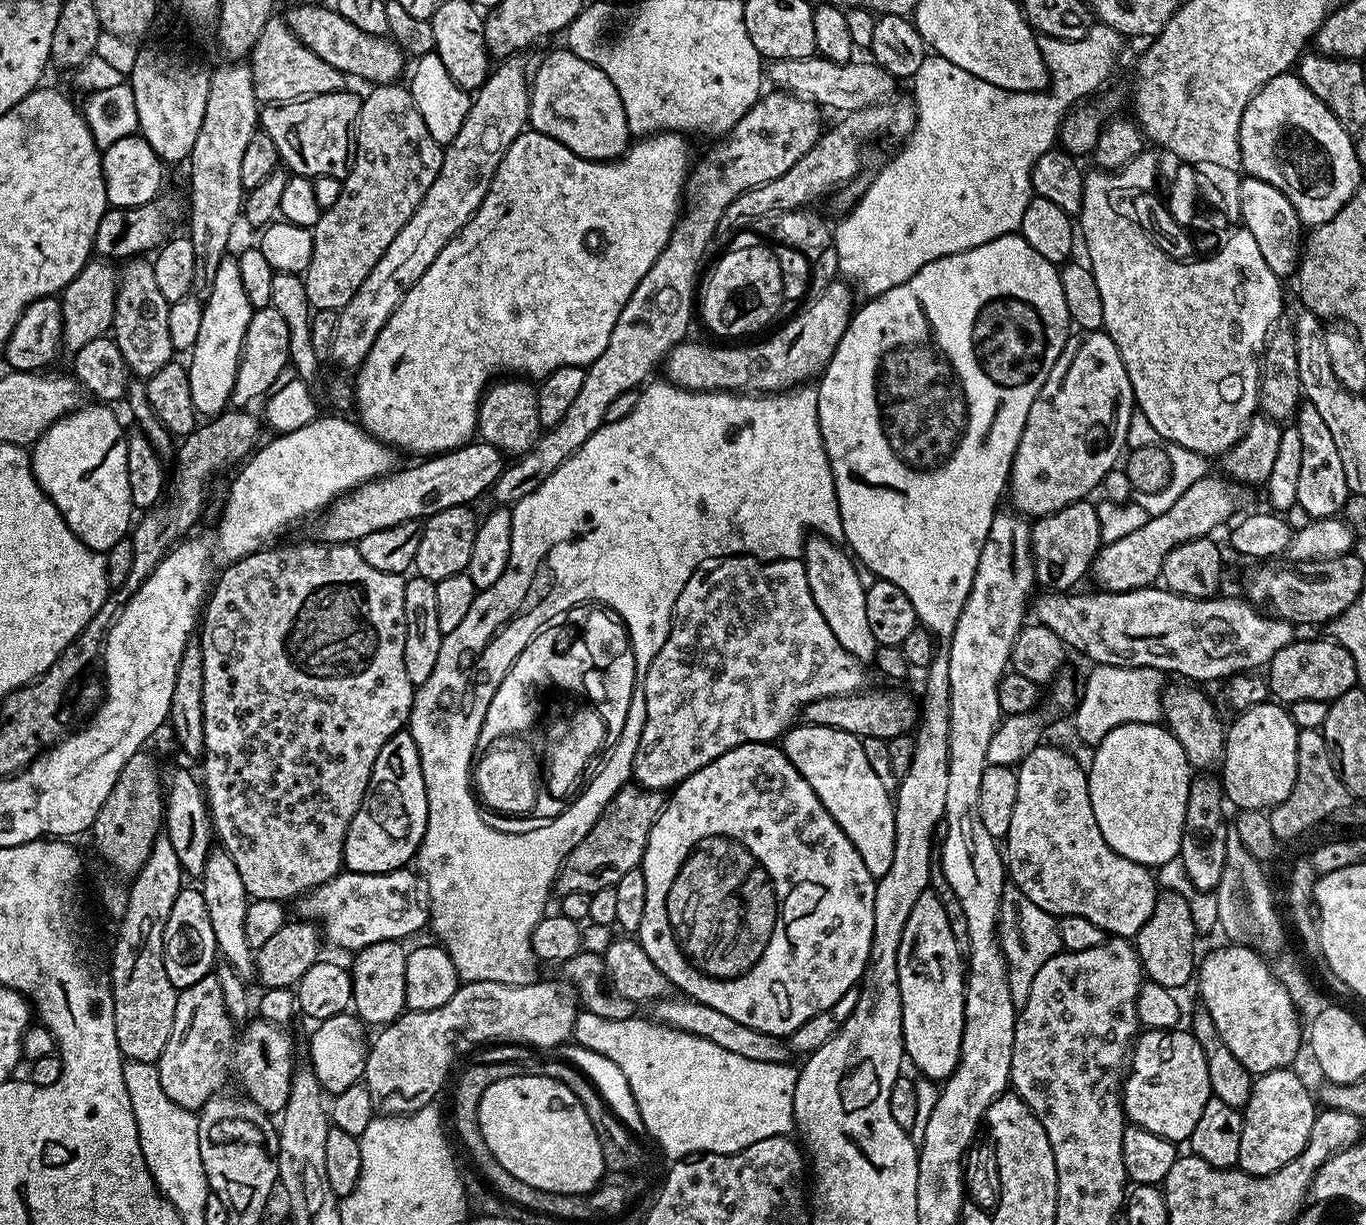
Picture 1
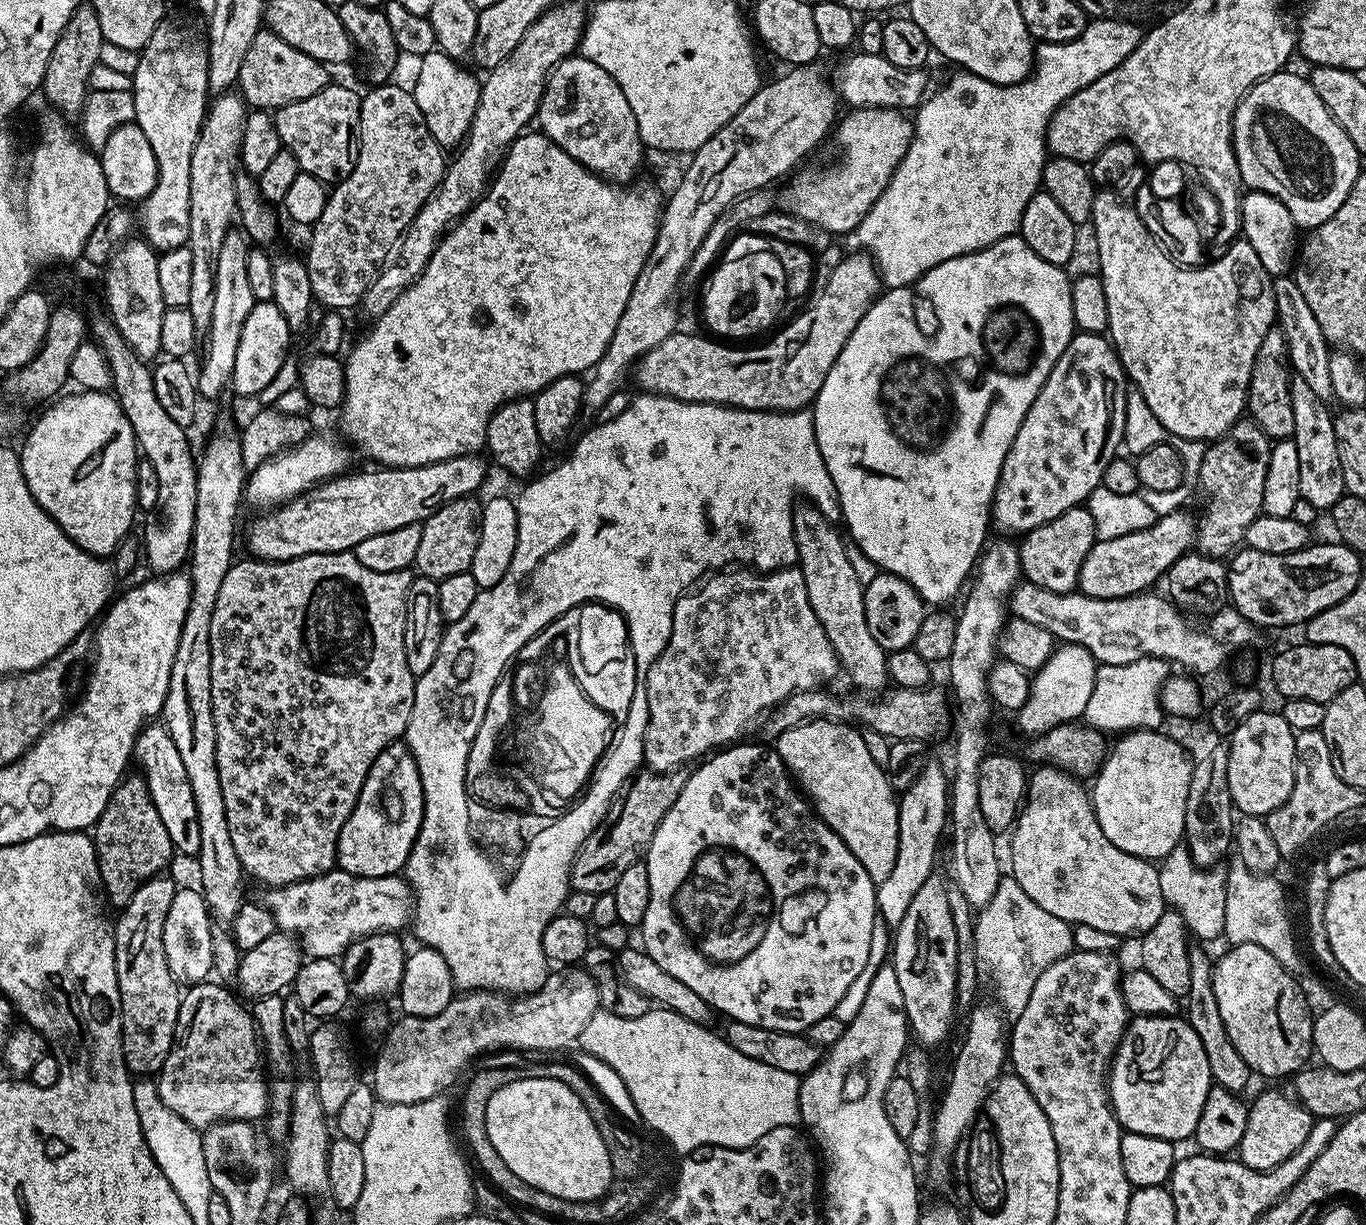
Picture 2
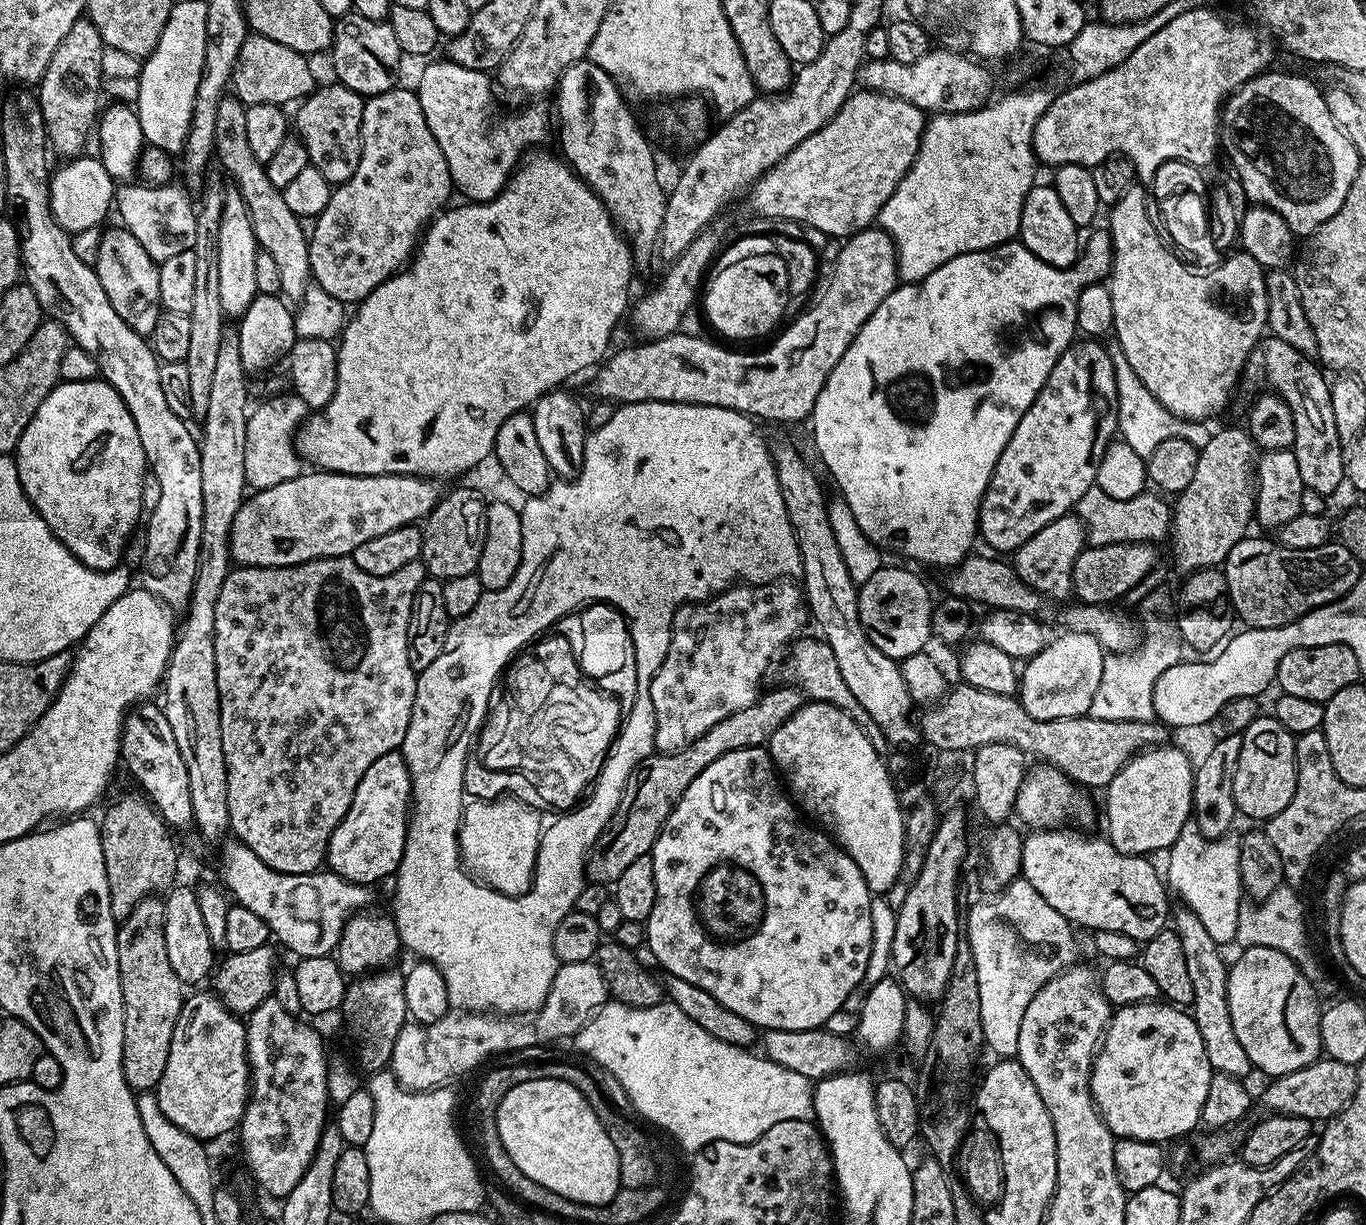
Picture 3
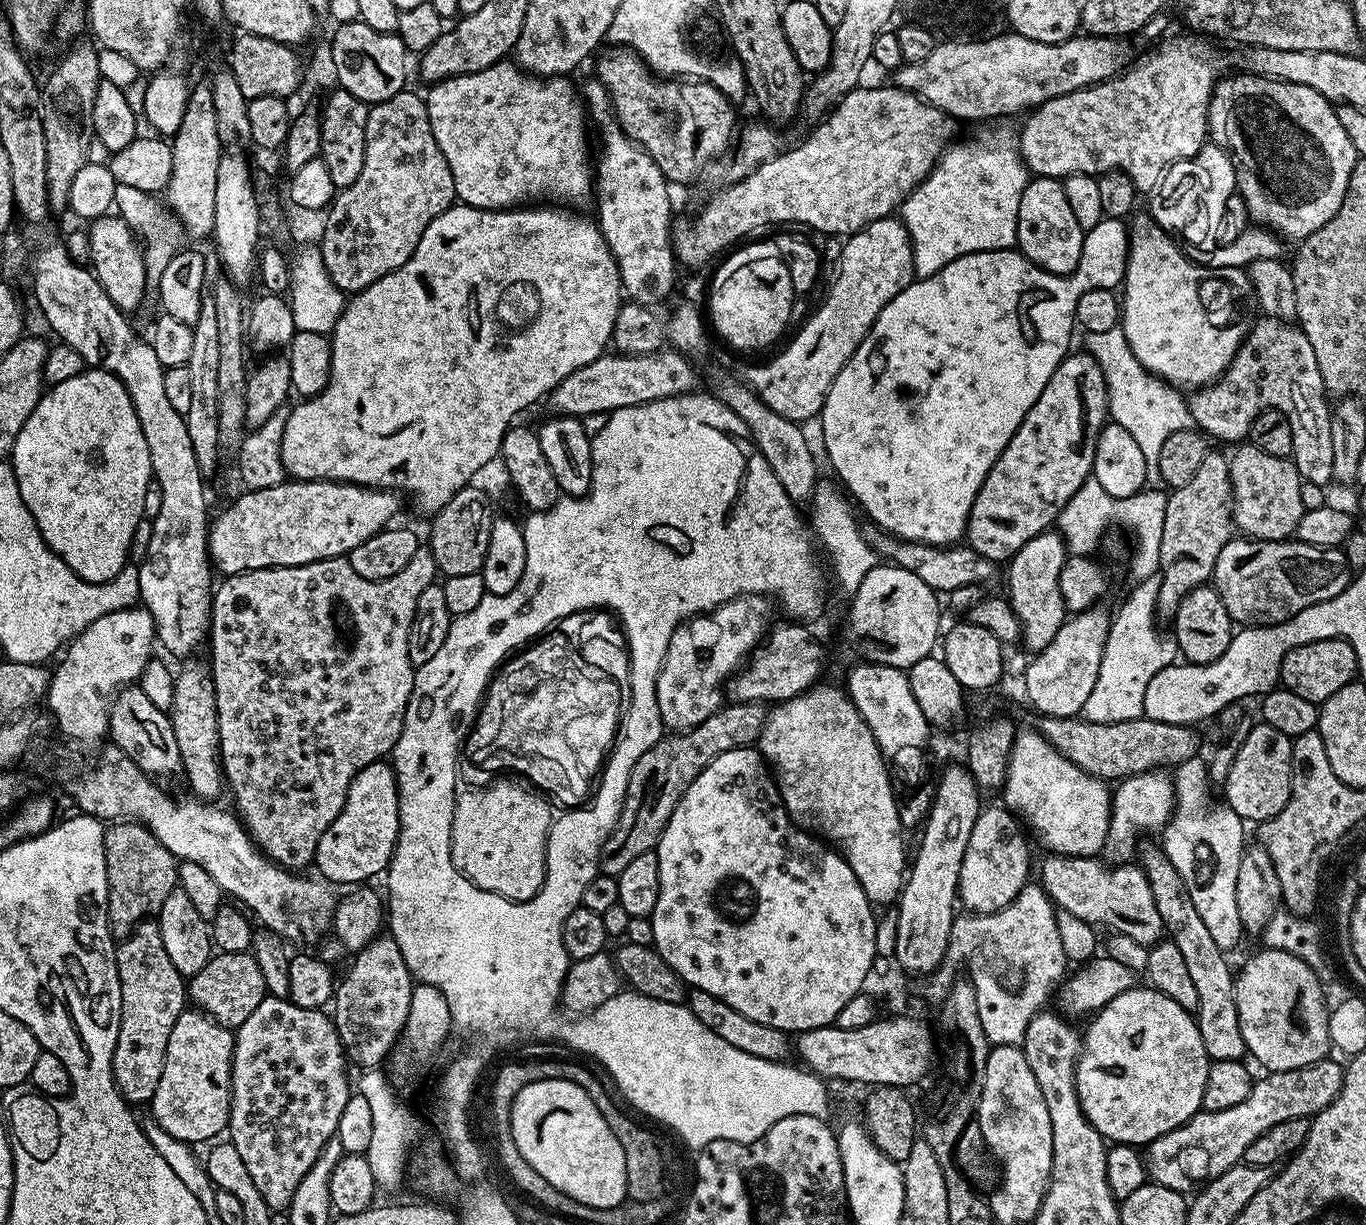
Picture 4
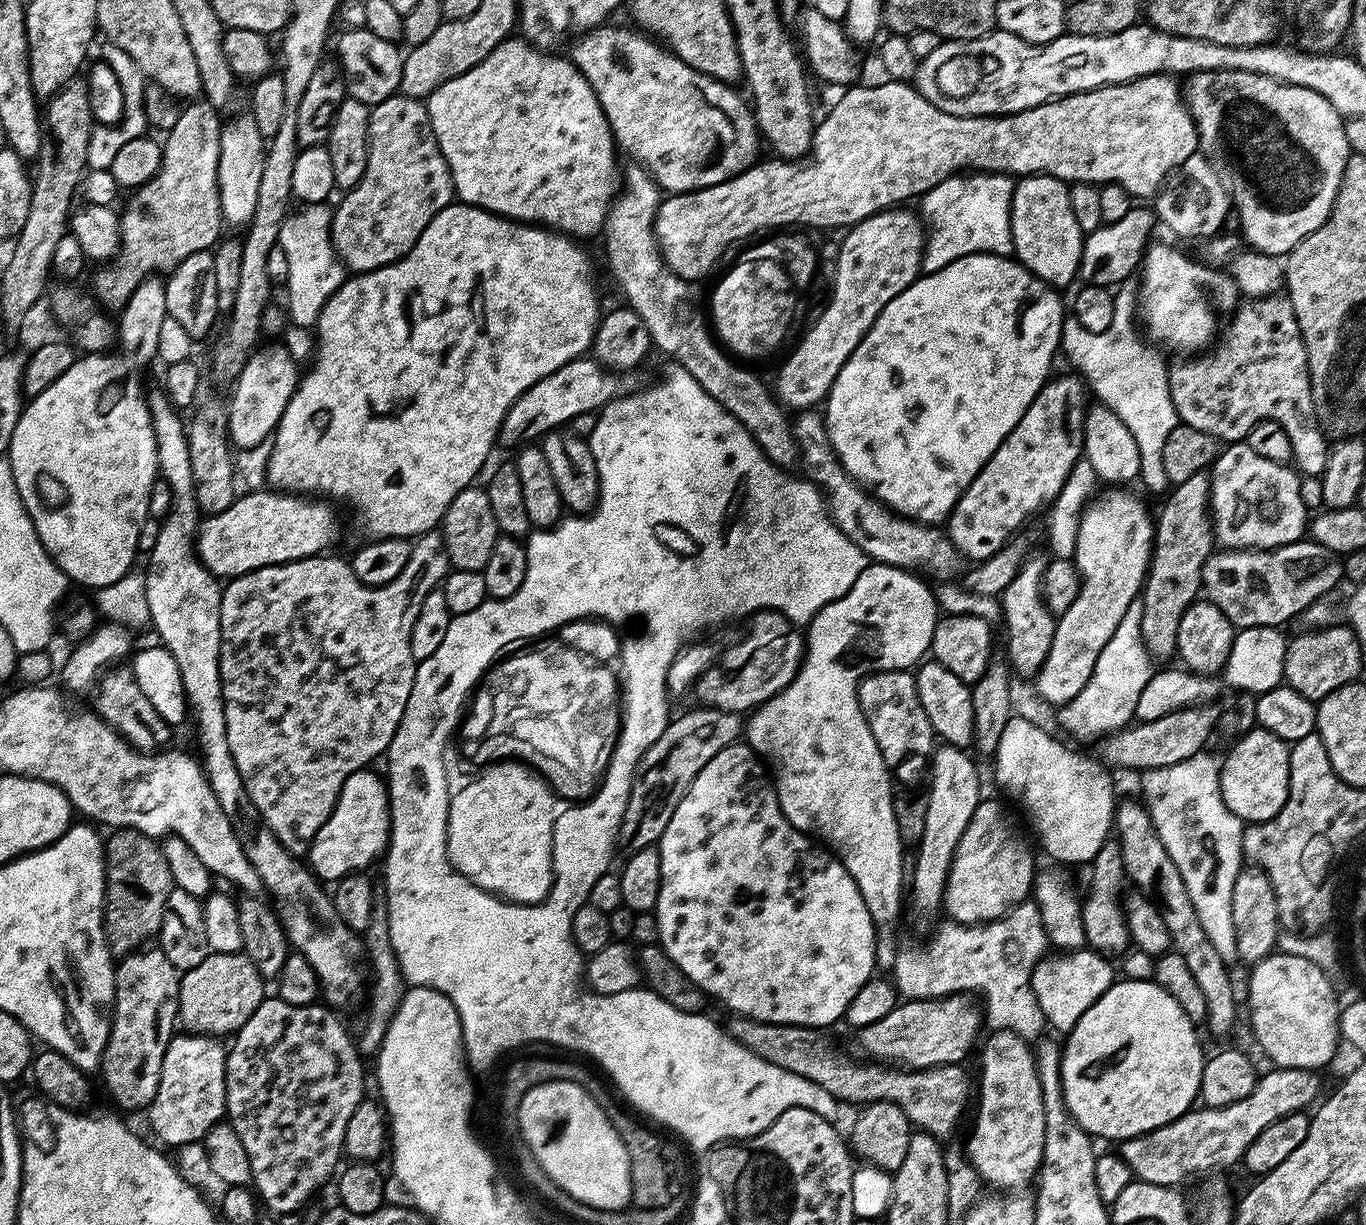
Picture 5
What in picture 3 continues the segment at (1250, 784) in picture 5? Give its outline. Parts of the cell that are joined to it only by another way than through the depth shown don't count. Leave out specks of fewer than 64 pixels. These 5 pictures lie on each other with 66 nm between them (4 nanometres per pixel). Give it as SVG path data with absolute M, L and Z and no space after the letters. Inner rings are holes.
M1261 714L1242 734L1242 748L1238 756L1237 769L1233 776L1233 796L1241 817L1249 816L1252 820L1266 822L1274 818L1274 814L1282 814L1286 806L1290 806L1290 798L1294 798L1296 785L1296 736L1282 722L1278 722L1275 715Z

